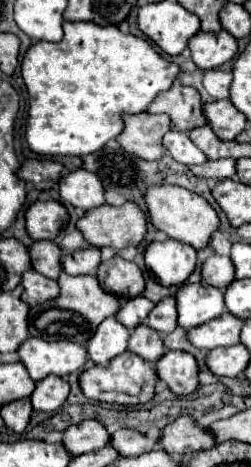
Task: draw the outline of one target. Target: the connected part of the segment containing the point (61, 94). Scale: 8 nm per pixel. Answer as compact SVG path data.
M65 22L63 24L65 36L59 42L35 42L29 52L23 58L21 64L21 74L29 92L29 120L27 120L27 144L33 152L43 154L43 156L85 156L101 150L111 138L117 138L123 130L123 116L125 114L139 114L149 108L149 104L155 100L159 92L165 92L171 88L179 74L179 66L167 58L163 58L145 38L137 38L133 34L123 34L117 26L99 26L93 22Z

